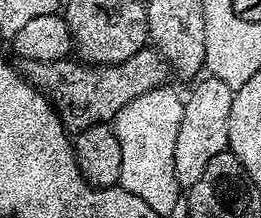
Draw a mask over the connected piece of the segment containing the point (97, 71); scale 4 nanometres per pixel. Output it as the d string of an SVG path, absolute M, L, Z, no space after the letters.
M151 46L116 64L89 64L75 58L53 62L20 59L17 70L26 83L35 87L55 107L64 128L75 134L94 124L114 121L117 113L129 106L133 98L141 98L141 94L149 94L149 90L164 87L169 77L167 61Z

